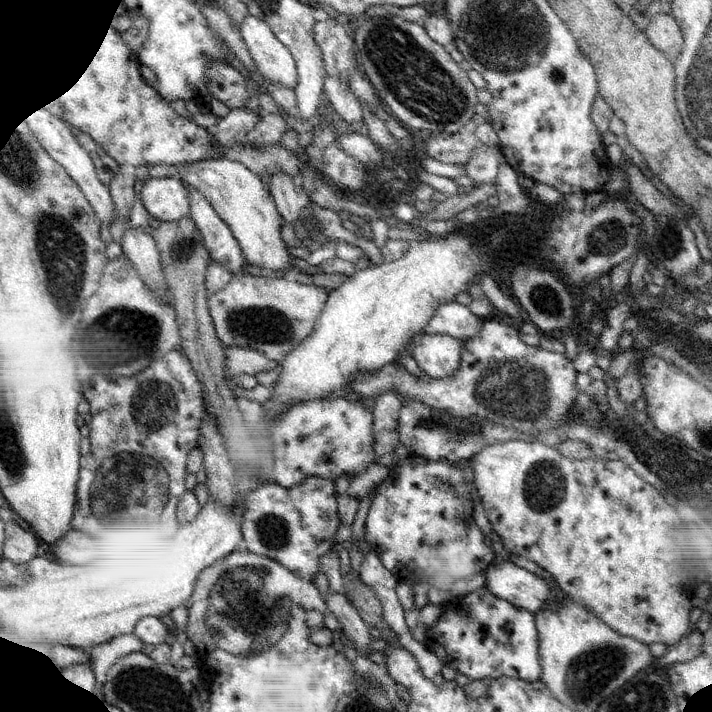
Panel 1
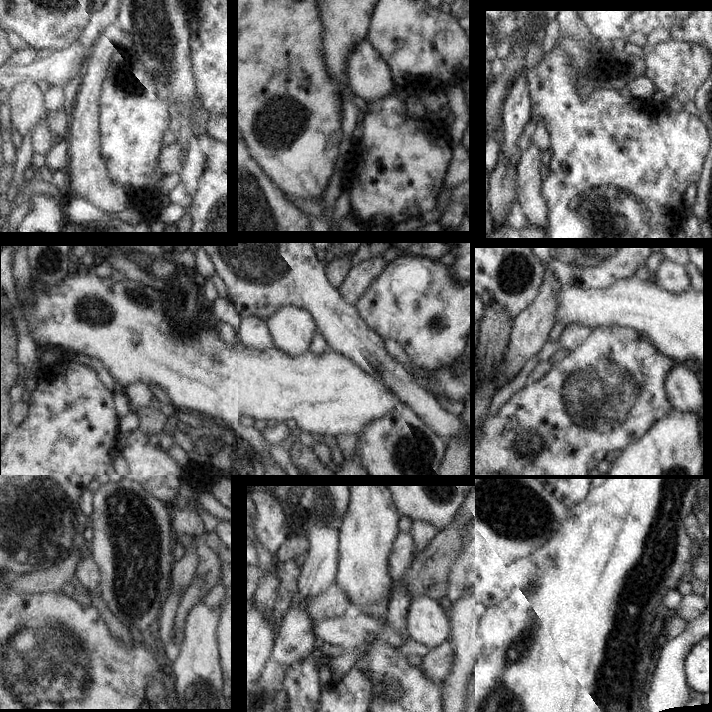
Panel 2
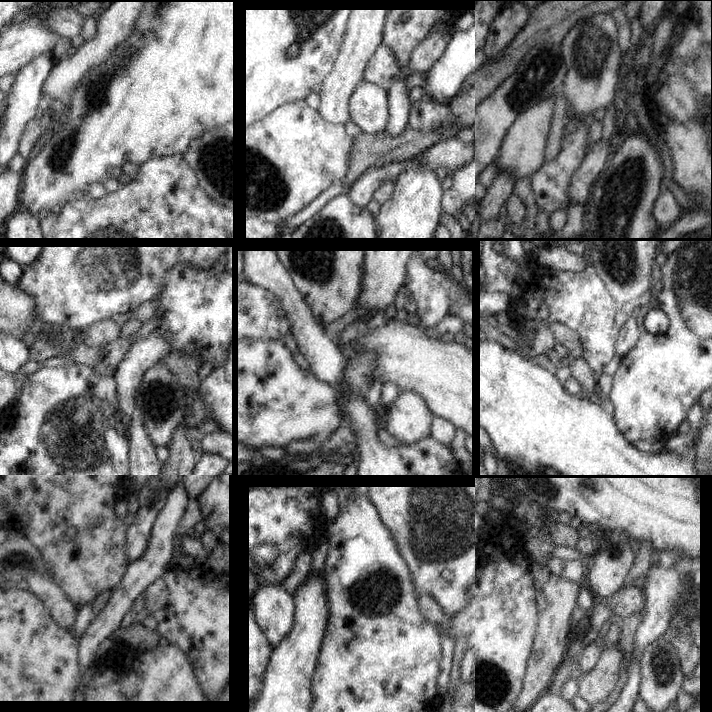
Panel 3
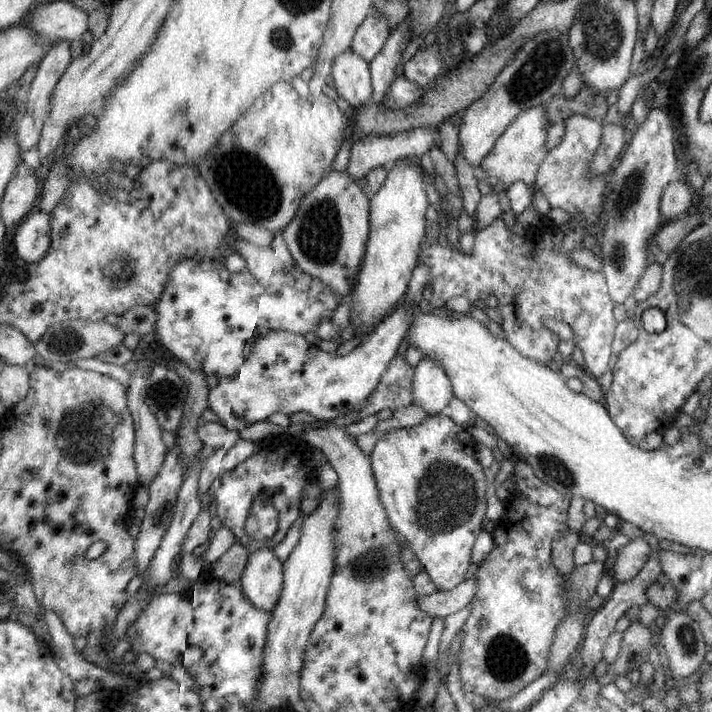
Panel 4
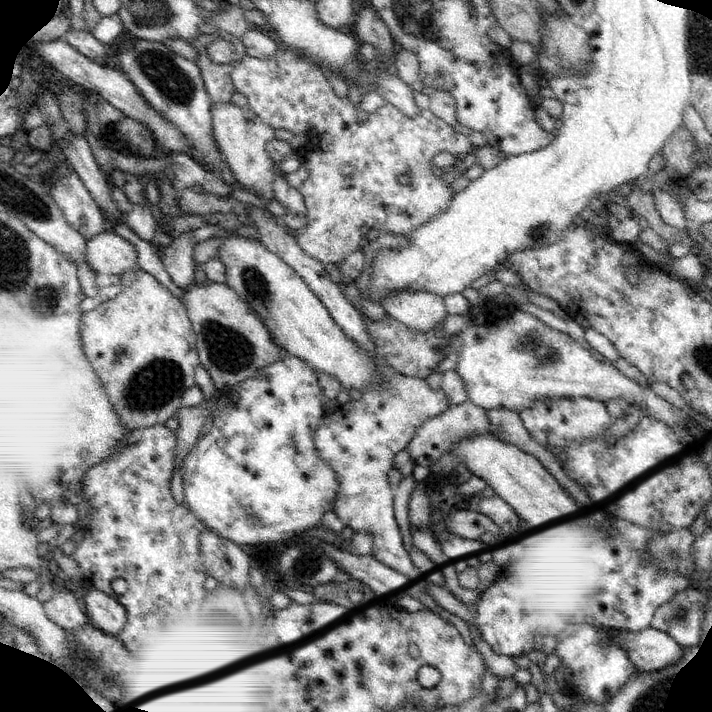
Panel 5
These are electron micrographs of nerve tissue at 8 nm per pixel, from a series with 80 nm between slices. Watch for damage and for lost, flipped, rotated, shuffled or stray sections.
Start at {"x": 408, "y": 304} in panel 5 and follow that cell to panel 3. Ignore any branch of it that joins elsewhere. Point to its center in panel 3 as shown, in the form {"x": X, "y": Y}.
{"x": 411, "y": 420}

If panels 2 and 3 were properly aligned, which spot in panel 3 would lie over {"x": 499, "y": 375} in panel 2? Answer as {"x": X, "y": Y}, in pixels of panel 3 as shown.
{"x": 200, "y": 308}

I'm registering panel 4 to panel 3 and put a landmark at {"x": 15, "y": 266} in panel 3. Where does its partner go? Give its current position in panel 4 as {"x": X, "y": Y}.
{"x": 25, "y": 269}

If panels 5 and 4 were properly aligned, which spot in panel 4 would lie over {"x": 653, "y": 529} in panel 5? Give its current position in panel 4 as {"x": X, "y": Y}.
{"x": 309, "y": 697}

